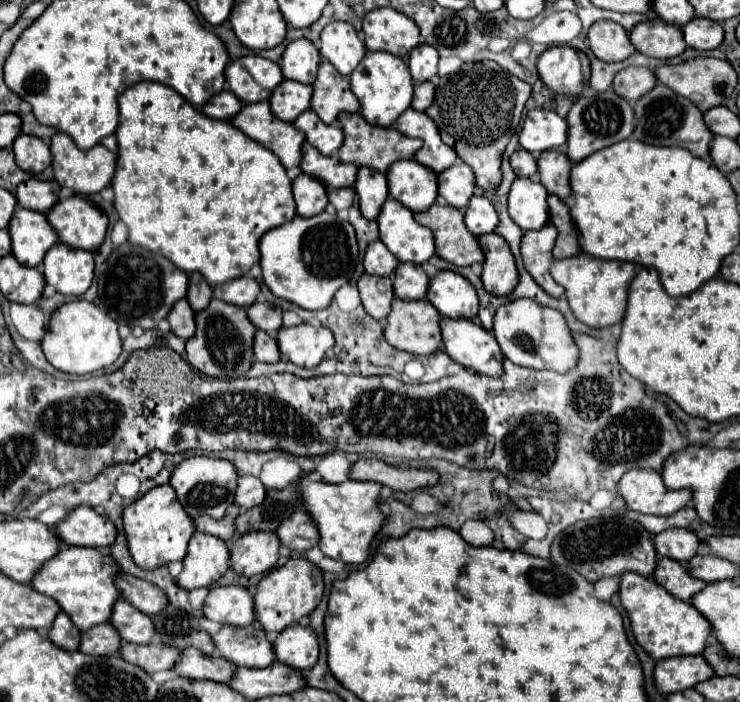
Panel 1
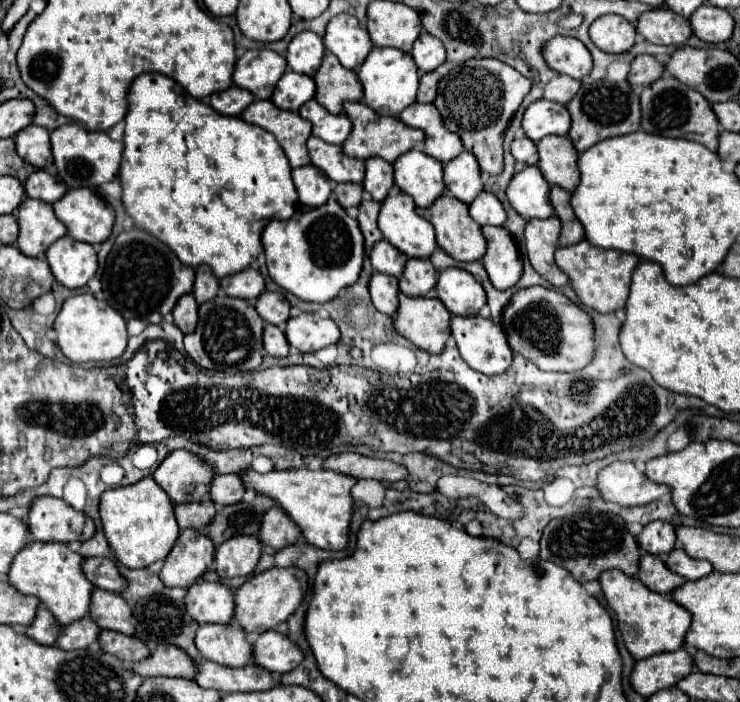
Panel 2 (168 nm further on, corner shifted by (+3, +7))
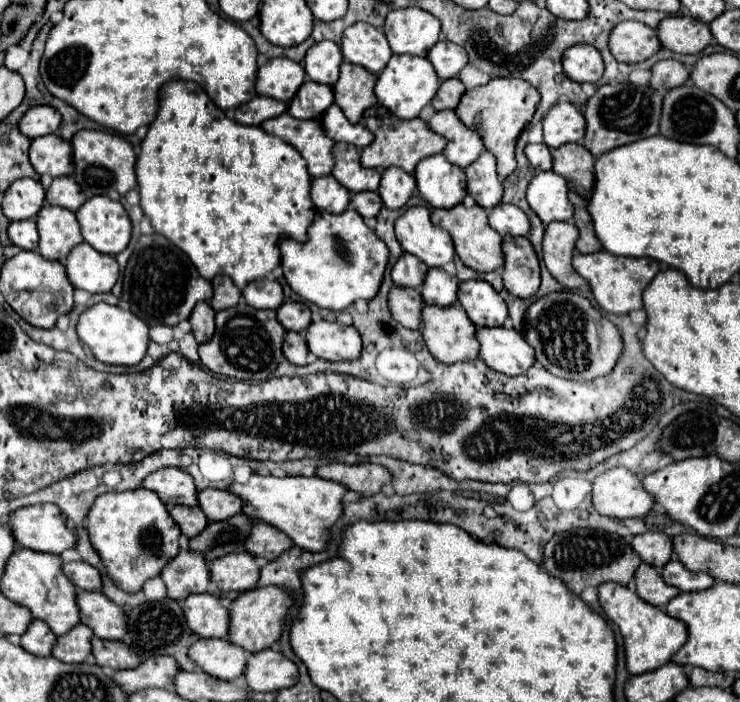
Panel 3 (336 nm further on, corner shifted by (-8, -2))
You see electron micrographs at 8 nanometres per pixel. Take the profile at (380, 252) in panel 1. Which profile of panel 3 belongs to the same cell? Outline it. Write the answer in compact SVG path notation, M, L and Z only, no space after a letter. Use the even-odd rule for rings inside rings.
M403 252L401 258L395 262L393 270L391 270L391 278L397 286L403 286L403 288L419 288L425 280L425 274L427 274L427 266L417 260L417 256L413 254L407 254Z

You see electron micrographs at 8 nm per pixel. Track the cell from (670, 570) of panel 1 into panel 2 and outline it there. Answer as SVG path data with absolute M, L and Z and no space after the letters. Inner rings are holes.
M644 553L640 557L640 567L638 567L638 581L642 585L648 585L652 591L658 591L662 595L666 593L672 593L676 587L684 585L686 579L672 573L664 561L656 555L648 555Z

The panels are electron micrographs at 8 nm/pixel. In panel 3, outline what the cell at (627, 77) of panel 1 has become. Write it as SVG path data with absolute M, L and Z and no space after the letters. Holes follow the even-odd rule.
M661 60L651 68L649 86L657 92L667 92L671 88L683 86L689 80L689 70L677 60Z

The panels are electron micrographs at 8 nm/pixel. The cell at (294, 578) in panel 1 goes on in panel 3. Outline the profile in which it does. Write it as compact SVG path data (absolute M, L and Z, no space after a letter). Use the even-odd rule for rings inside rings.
M265 586L255 588L249 592L243 592L229 608L231 612L231 624L229 624L229 640L247 652L259 652L269 648L275 640L279 640L283 632L283 622L295 604L293 594L287 588L279 586Z

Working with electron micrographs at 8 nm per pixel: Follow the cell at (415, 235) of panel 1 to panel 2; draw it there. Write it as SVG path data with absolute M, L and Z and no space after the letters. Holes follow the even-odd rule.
M406 193L388 195L382 201L378 227L384 239L406 257L430 257L438 247L432 223L416 213L416 203Z

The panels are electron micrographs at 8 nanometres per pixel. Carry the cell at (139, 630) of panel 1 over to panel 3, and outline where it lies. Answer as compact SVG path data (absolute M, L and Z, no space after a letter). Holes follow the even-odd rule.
M79 592L77 604L81 610L81 622L87 624L97 638L123 640L127 634L127 616L105 594Z

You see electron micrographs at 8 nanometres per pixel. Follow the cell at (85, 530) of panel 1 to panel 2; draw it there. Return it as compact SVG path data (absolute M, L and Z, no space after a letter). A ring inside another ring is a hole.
M42 495L32 501L26 525L36 541L72 543L94 535L94 521L88 515L74 511L68 503L50 495Z

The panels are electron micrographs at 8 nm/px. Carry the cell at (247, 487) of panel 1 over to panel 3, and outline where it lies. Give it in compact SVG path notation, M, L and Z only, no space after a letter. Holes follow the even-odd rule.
M207 488L199 492L199 506L211 522L219 522L239 514L243 508L243 500L239 500L239 496L235 496L233 492Z

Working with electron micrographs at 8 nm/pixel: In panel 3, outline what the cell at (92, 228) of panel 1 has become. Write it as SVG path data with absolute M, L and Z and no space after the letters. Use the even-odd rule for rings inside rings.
M93 196L75 214L81 224L83 240L87 244L91 244L97 252L115 256L127 248L127 244L131 240L131 222L129 222L129 216L121 202L113 202L109 196Z

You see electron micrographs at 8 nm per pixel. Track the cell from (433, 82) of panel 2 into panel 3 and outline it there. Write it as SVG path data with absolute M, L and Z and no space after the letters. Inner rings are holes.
M449 78L445 82L441 82L435 98L433 98L433 108L435 110L447 110L447 108L455 108L459 104L459 98L463 96L465 86L461 84L459 78Z

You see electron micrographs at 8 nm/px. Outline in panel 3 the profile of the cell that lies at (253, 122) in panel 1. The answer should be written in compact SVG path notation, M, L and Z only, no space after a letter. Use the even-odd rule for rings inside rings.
M283 112L271 120L265 120L261 128L297 148L297 152L307 160L311 178L331 174L331 164L335 164L331 148L335 142L323 132L317 120L295 120Z

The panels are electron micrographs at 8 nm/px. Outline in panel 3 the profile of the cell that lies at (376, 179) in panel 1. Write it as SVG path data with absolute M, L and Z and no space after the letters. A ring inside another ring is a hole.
M397 166L383 170L381 184L379 184L379 196L387 208L391 210L401 208L411 198L413 190L415 190L415 178L411 174L403 172Z

